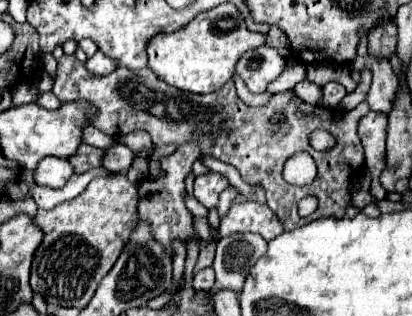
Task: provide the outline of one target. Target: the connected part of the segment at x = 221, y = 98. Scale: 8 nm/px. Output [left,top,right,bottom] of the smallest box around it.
[52,56,370,230]

